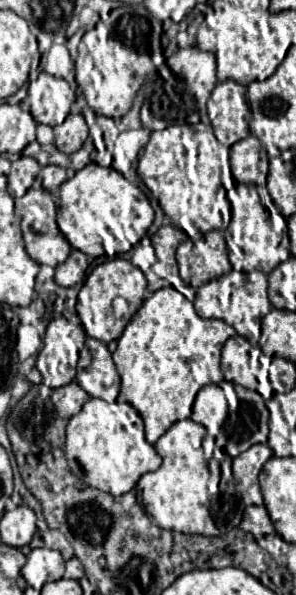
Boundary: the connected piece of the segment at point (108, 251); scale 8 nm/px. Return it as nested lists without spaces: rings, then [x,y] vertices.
[[[87,164],[73,178],[69,178],[57,194],[57,224],[69,244],[83,254],[97,258],[115,258],[131,250],[153,224],[153,208],[147,196],[117,170],[99,164]]]

